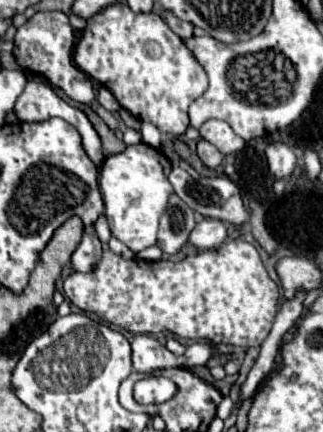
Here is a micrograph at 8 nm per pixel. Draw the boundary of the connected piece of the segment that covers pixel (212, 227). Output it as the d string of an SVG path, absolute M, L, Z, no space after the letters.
M214 218L200 220L188 238L188 242L200 250L214 248L224 240L226 240L226 228L220 220L214 220Z

